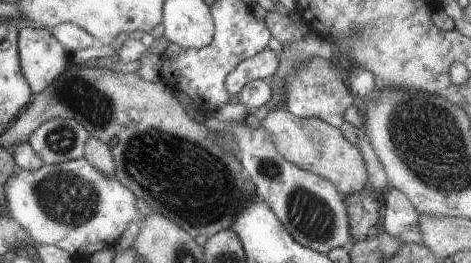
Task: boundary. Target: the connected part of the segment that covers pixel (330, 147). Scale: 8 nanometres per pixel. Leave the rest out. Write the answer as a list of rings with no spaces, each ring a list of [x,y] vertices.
[[[275,108],[261,120],[261,126],[273,135],[276,150],[284,158],[304,170],[327,178],[344,197],[371,185],[361,151],[329,122],[314,117],[300,118],[286,109]]]

